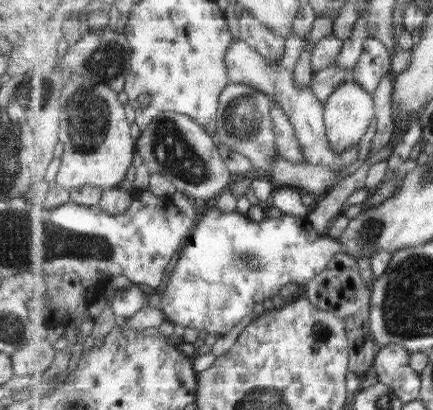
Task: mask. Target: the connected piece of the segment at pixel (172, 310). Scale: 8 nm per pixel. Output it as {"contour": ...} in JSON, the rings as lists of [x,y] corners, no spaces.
{"contour":[[[218,207],[211,209],[206,208],[201,214],[198,226],[194,228],[194,232],[192,232],[192,236],[190,237],[190,240],[188,240],[188,244],[183,248],[183,252],[173,265],[169,286],[163,294],[162,310],[168,313],[169,320],[173,321],[175,324],[194,327],[198,330],[205,329],[208,330],[208,332],[225,335],[227,332],[230,332],[234,326],[238,326],[244,318],[245,320],[246,318],[254,320],[257,317],[257,314],[254,312],[256,303],[263,303],[264,300],[268,299],[272,300],[273,296],[276,296],[277,294],[280,295],[280,290],[282,290],[284,286],[288,286],[290,284],[307,286],[312,280],[315,280],[321,272],[324,272],[326,268],[329,268],[330,262],[332,262],[334,258],[337,257],[337,254],[340,254],[342,251],[344,251],[342,241],[330,236],[329,234],[320,233],[316,228],[316,225],[306,214],[282,214],[282,217],[280,216],[279,218],[265,216],[262,221],[256,222],[256,220],[252,220],[248,214],[244,214],[240,211],[224,212]]]}

